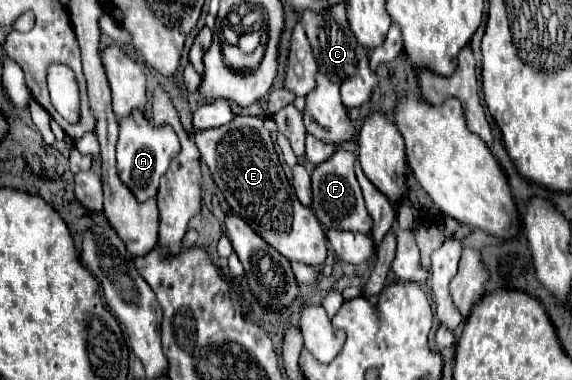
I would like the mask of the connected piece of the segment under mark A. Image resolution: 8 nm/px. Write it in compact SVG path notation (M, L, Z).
M141 110L119 120L119 178L137 196L137 200L147 200L157 194L159 180L167 172L173 156L181 150L177 134L169 126L155 126Z

